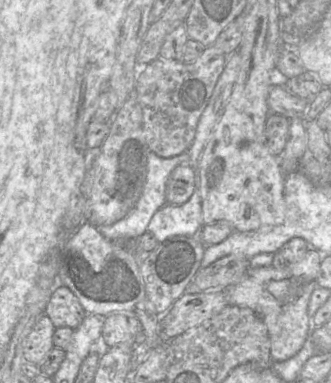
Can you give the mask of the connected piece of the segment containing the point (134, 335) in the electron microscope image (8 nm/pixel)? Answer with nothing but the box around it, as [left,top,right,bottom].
[102,312,141,348]

